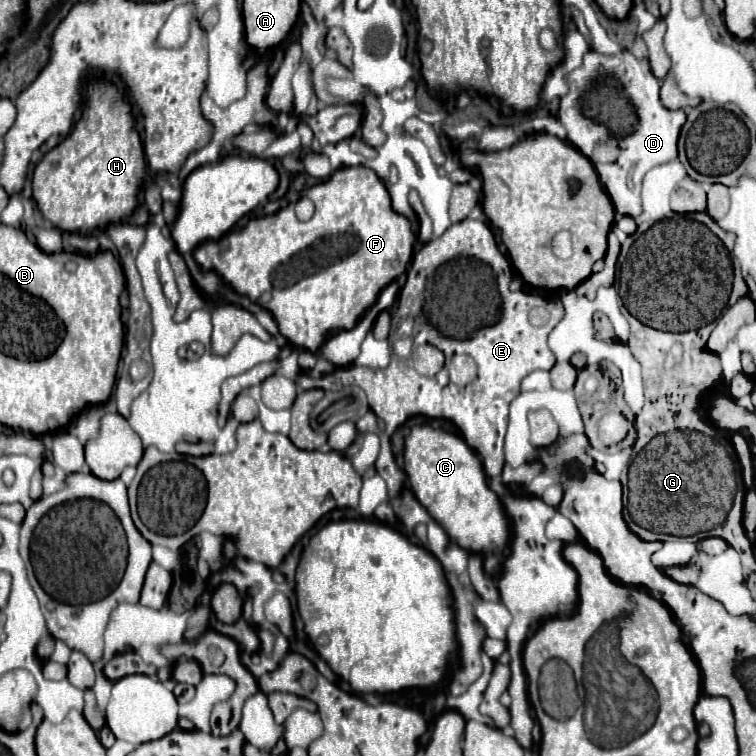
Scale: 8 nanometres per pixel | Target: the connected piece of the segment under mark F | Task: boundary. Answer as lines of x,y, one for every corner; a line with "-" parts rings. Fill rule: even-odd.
367,166
339,168
339,170
335,170
325,182
319,182
319,184
315,184
315,186
311,186
311,188
307,188
307,190
301,190
301,194
309,196
309,198
313,200
313,204
315,204
315,214
313,214
311,222
299,222
297,216
295,216
295,212
293,212
293,204
289,202
285,208
277,210
277,212
271,214
271,216
253,216
253,218
247,222
245,228
241,228
239,232
229,232
227,236
223,236
221,242
203,242
201,246
195,248
193,256
195,256
195,260
199,262
199,266
209,268
209,270
215,270
227,284
233,286
235,292
245,294
245,296
249,296
253,302
257,302
259,306
271,310
271,314
273,314
273,318
275,318
275,322
277,322
281,334
287,336
291,344
295,344
295,346
301,348
301,350
311,350
311,352
315,352
315,350
323,344
323,340
325,340
327,334
331,334
331,332
335,332
335,330
349,330
349,328
353,328
353,326
357,324
357,320
363,316
363,312
377,300
379,292
381,292
387,284
391,284
399,274
405,272
407,262
409,262
411,256
413,256
415,234
413,234
413,230
411,230
409,220
407,220
403,214
397,214
397,212
393,210
393,206
391,206
391,196
389,196
389,192
387,192
385,184
381,182
381,178
379,178
371,168
367,168
-
347,240
349,240
349,246
353,244
353,246
351,246
353,250
347,248
-
325,270
327,270
327,278
317,278
317,274
319,274
319,272
325,272

